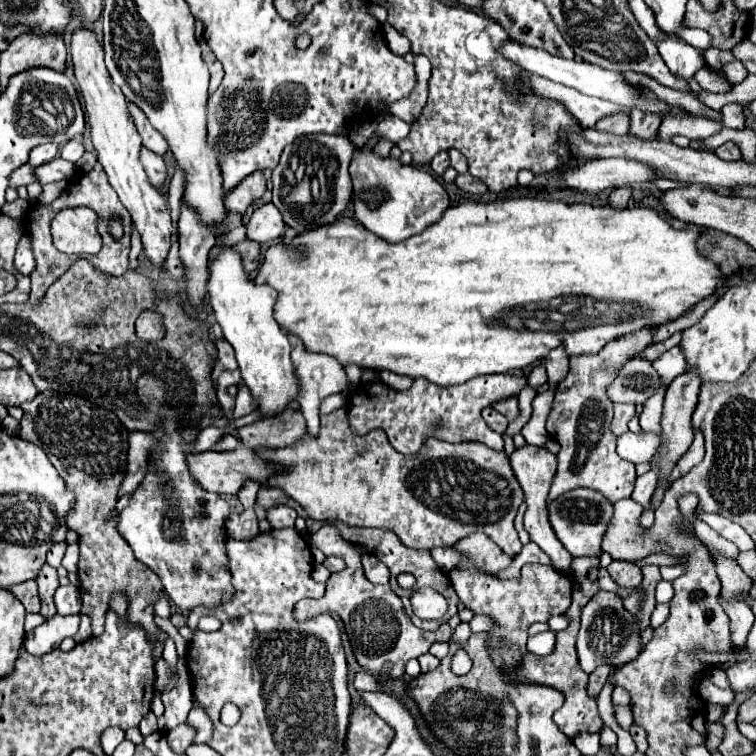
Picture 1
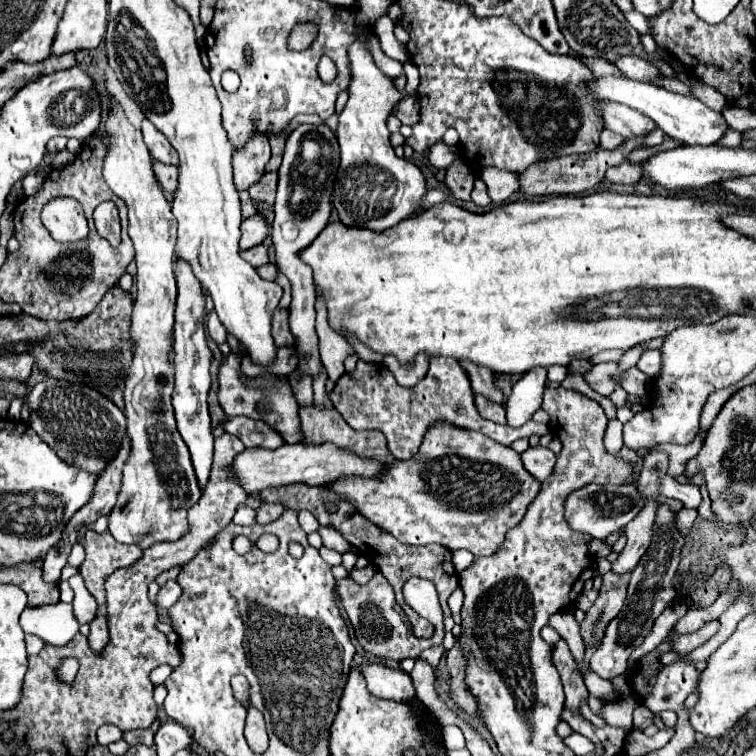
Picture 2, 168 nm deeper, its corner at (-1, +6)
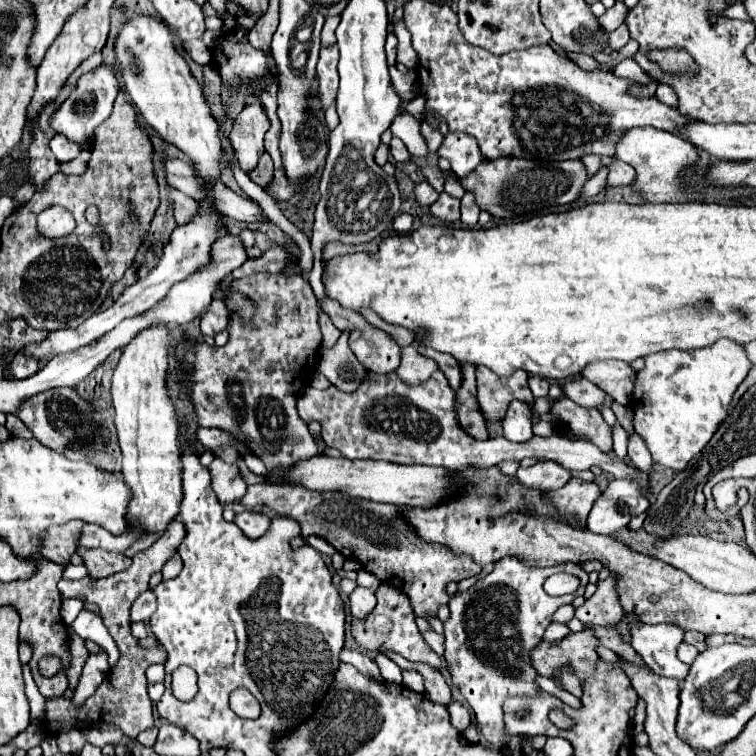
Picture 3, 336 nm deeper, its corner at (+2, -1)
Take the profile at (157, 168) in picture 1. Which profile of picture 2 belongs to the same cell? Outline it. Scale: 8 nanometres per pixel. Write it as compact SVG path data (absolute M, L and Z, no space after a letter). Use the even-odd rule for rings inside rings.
M153 163L153 171L155 171L155 177L157 177L159 185L163 187L163 191L167 191L167 193L177 191L179 173L177 173L175 167L165 167L163 163Z

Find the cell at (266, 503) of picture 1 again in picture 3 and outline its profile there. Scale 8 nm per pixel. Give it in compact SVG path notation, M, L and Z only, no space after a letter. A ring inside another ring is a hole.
M254 484L248 486L246 496L240 500L246 506L270 506L280 516L292 516L302 524L304 538L316 534L332 544L346 558L362 562L362 568L372 572L382 582L390 580L412 602L416 618L436 618L438 608L448 604L446 584L478 574L482 568L468 556L454 556L446 546L422 542L408 524L398 518L396 506L350 498L342 492L310 492L292 484Z

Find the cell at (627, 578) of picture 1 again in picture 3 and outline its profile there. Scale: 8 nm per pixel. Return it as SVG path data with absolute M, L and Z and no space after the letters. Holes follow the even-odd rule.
M584 626L582 632L570 632L560 642L542 642L532 650L532 666L542 676L552 676L564 666L570 666L572 672L584 680L592 670L596 670L596 662L600 660L596 648L600 646L600 638Z

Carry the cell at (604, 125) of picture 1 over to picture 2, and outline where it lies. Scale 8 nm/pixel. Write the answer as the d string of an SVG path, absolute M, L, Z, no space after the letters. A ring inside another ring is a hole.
M605 129L603 133L601 133L601 149L617 149L619 145L623 145L623 139L619 137L619 135L615 135L613 131L609 131L609 129Z

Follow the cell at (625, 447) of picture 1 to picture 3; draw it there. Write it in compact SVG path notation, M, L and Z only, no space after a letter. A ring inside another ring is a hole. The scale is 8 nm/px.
M718 340L714 346L706 350L664 350L646 356L646 366L638 372L630 406L634 410L634 430L646 442L654 462L676 472L684 470L686 464L708 444L718 424L724 420L732 394L736 392L738 384L742 384L750 368L752 362L748 360L744 346L732 340Z

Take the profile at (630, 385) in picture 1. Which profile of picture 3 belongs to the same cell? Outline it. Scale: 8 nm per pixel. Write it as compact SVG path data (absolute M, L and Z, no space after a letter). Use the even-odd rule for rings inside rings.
M586 378L568 380L562 384L562 390L570 400L574 400L584 408L600 408L604 406L604 400L606 400L604 390L600 390L598 386L592 386L592 382L588 382Z

